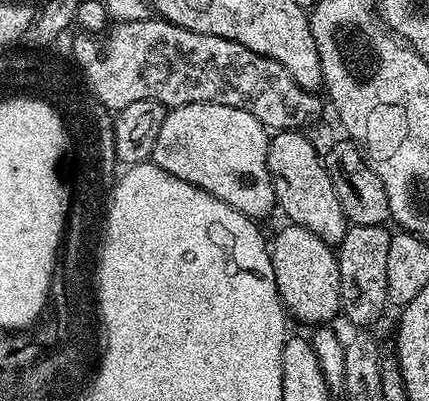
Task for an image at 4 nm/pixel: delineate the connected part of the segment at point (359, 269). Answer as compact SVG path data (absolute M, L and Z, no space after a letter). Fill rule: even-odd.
M349 224L346 235L342 235L340 244L336 249L336 258L338 259L338 275L340 276L340 312L343 320L348 320L350 324L356 325L352 327L372 327L372 324L379 319L384 313L384 308L389 308L388 288L386 287L386 258L390 251L390 239L392 233L387 230L384 225L353 225Z

